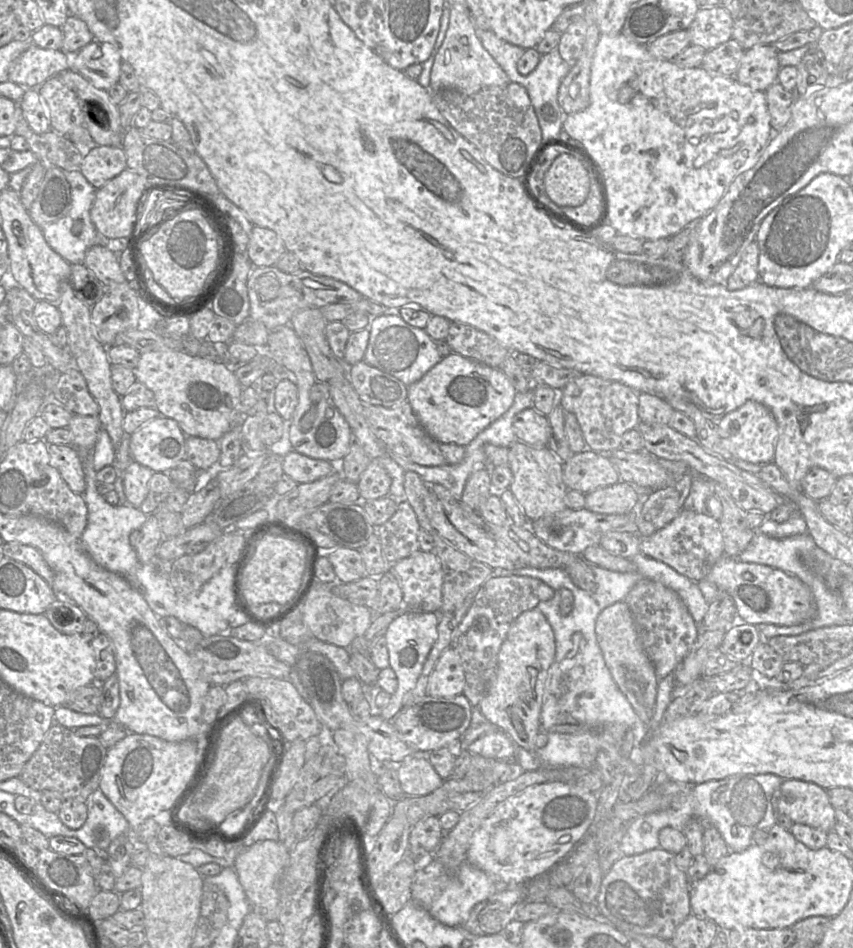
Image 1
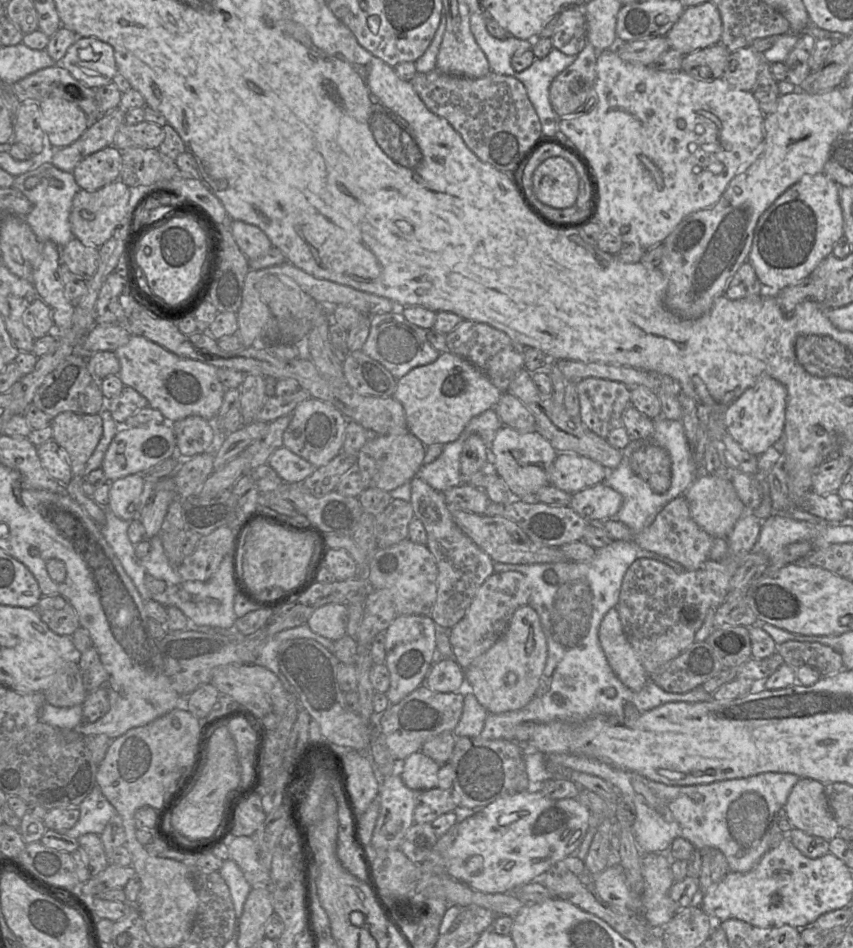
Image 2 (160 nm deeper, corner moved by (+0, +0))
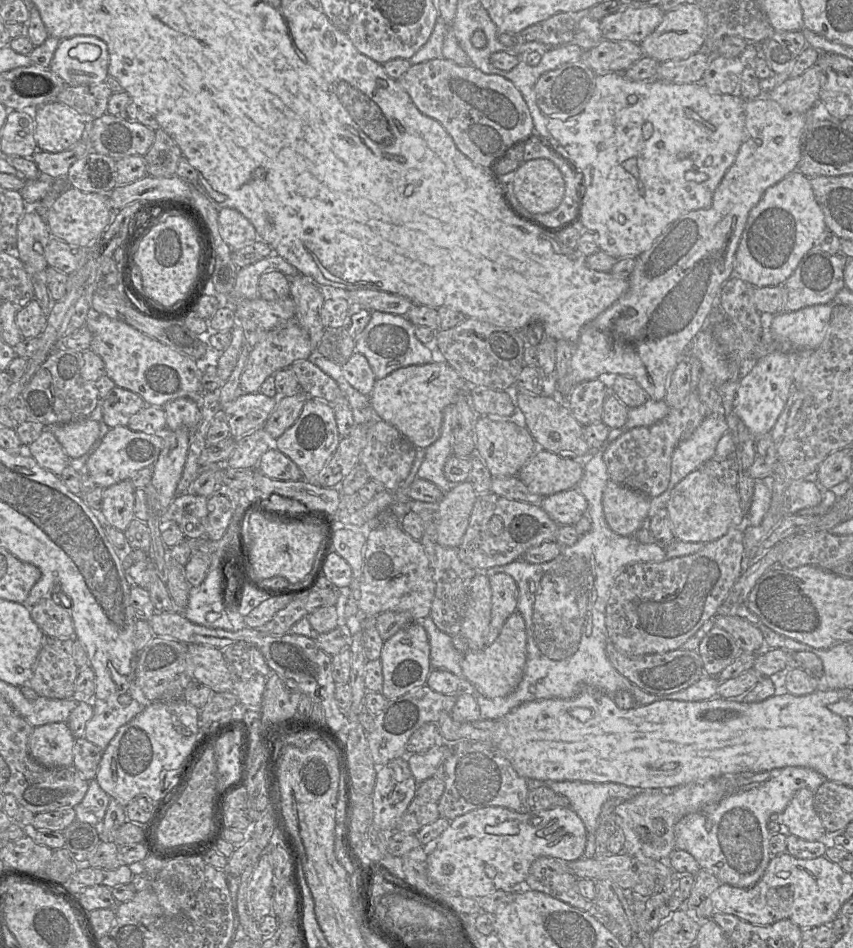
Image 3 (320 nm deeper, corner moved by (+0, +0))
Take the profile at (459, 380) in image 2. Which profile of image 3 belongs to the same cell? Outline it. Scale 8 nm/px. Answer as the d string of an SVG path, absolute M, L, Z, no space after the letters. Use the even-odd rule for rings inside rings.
M435 361L400 368L377 380L369 400L378 419L394 426L415 448L426 449L440 437L444 408L469 386L448 363Z

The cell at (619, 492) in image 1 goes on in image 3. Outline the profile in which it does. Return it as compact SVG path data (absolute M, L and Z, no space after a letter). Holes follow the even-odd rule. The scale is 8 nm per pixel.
M577 488L546 496L539 506L558 525L574 525L588 511L588 502Z

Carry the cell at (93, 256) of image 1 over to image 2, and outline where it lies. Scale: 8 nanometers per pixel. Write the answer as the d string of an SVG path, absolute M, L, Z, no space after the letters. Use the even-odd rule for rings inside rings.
M73 238L60 248L60 263L66 264L72 273L85 281L94 275L98 262L98 248L84 245L78 238Z

